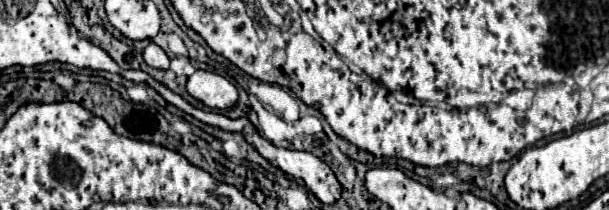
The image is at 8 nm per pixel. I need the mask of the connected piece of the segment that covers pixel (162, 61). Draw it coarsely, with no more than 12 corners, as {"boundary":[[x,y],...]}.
{"boundary":[[156,44],[144,50],[144,62],[158,70],[170,68],[170,58]]}

